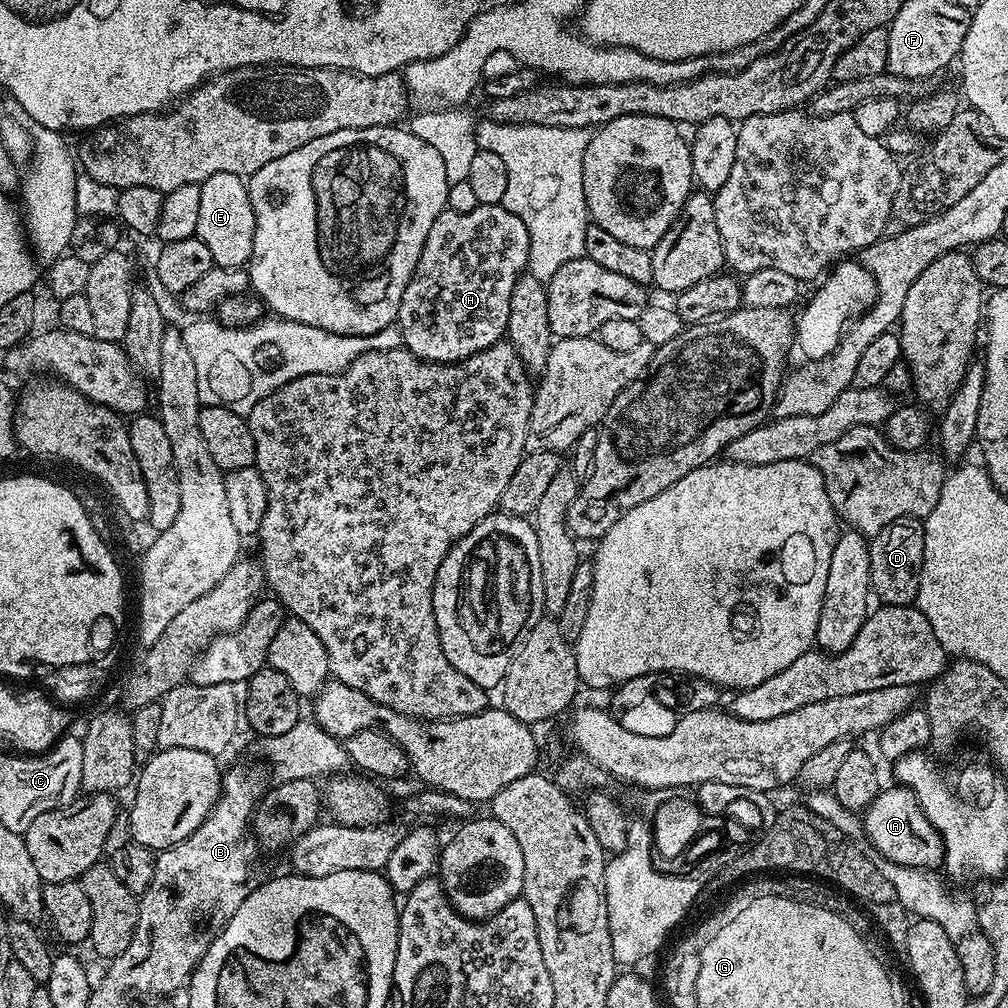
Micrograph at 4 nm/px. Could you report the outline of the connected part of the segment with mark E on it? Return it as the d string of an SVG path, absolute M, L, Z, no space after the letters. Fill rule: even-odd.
M210 174L200 185L202 198L198 209L196 239L206 242L210 258L215 266L242 268L248 263L254 250L254 206L250 206L250 194L245 177L238 174Z

